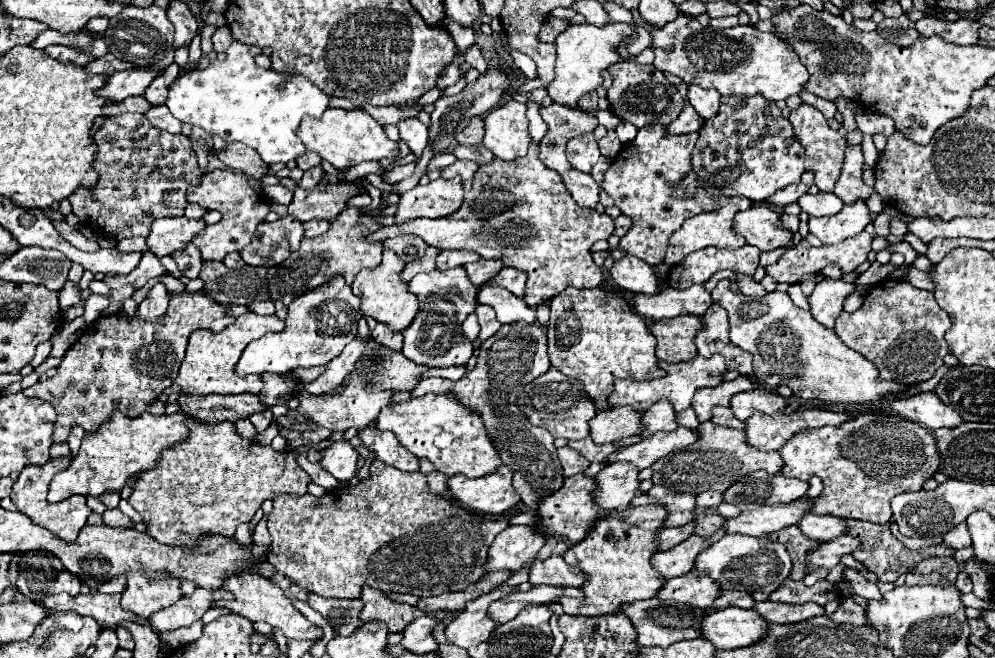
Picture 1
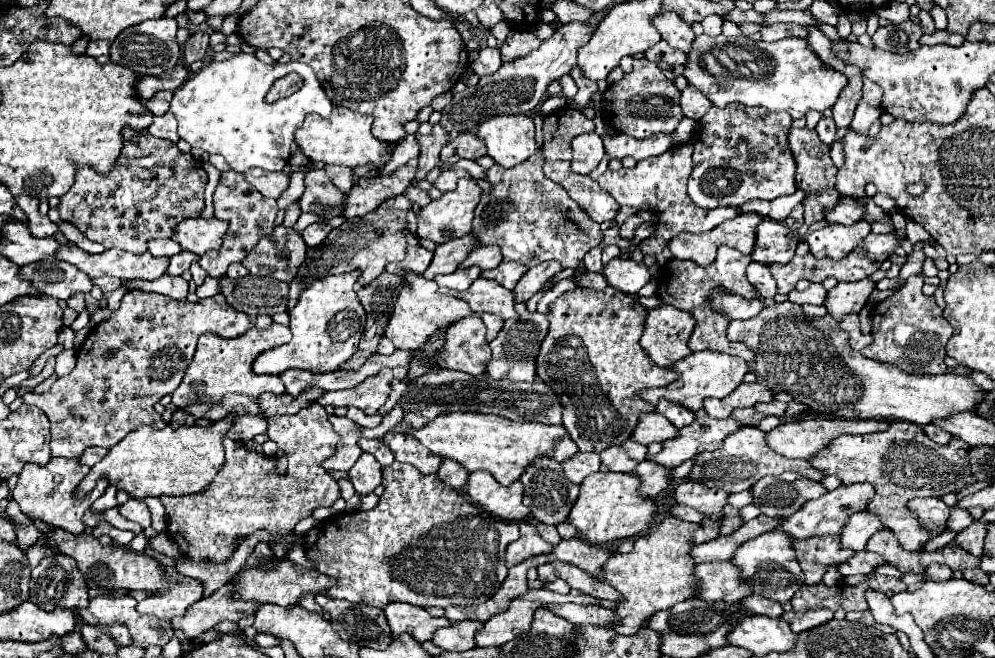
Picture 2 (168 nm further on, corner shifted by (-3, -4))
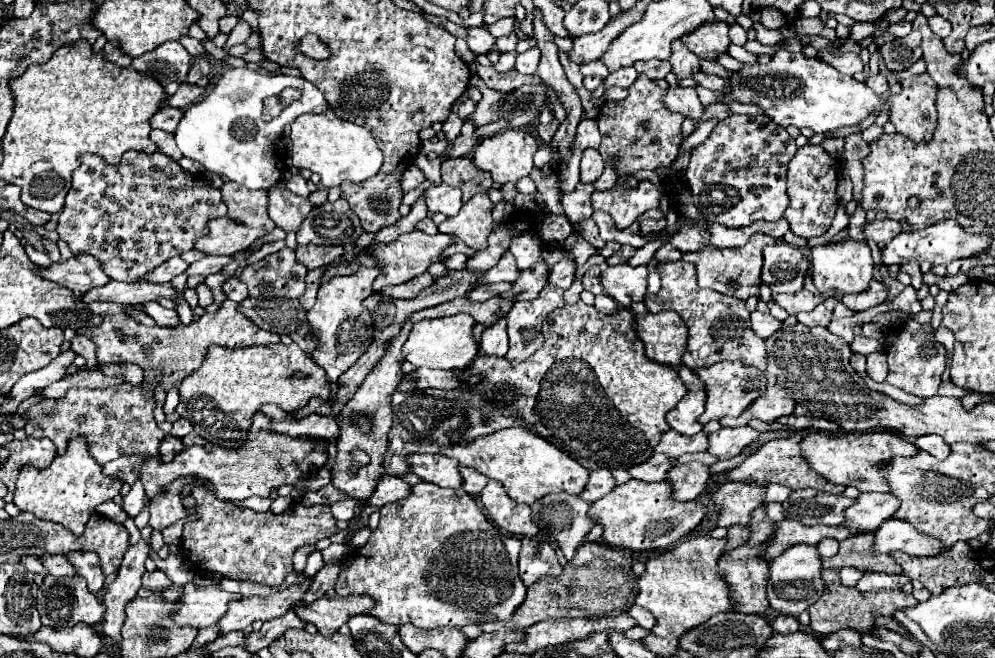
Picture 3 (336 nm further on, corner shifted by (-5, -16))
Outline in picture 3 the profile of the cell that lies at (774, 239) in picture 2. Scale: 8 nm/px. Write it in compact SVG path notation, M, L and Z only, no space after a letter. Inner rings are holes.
M777 242L775 246L767 246L763 254L763 284L767 284L777 294L795 294L803 288L811 262L799 248Z

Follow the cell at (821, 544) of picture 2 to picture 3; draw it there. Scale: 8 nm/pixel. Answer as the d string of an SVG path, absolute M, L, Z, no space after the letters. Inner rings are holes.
M859 534L853 538L847 538L841 542L839 554L833 558L823 558L823 568L843 568L843 566L855 566L863 572L885 572L885 574L901 574L903 570L899 564L891 560L889 554L883 556L871 556L871 544L873 534Z

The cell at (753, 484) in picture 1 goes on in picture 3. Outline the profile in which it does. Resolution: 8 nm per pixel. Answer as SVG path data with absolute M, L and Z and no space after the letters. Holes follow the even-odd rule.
M805 488L805 490L795 490L783 504L783 510L787 518L795 518L805 526L815 526L815 524L839 526L845 520L845 510L853 502L855 500L849 500L845 496Z

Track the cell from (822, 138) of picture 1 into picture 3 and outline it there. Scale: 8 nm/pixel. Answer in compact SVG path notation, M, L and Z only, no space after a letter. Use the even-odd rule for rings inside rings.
M805 144L803 148L797 150L793 160L789 162L787 170L787 196L789 196L789 206L783 214L783 218L789 222L791 232L801 236L801 238L813 238L813 236L823 236L837 210L837 182L839 182L839 162L831 154L827 154L821 146Z

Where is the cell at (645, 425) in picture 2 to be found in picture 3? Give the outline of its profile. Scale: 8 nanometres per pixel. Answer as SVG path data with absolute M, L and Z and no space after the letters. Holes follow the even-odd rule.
M669 430L661 436L661 442L655 446L655 452L663 452L669 458L679 458L681 454L687 454L687 452L703 452L709 448L707 436L709 434L703 430L695 436L683 436L675 430Z

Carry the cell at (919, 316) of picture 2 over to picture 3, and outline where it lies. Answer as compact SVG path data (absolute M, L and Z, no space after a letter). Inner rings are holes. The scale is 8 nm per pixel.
M907 320L897 330L895 344L887 348L887 360L889 360L889 376L887 376L889 384L921 398L937 394L941 374L945 370L945 346L933 340L933 330L929 324L917 324L913 320Z

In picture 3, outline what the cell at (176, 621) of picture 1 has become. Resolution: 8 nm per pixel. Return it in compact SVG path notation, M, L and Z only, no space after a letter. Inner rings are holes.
M311 580L293 584L267 598L253 596L253 598L243 598L243 600L231 602L227 614L219 620L219 628L223 630L223 634L227 634L231 630L243 630L243 628L251 626L255 620L267 622L267 620L279 618L279 616L287 614L303 598L303 594L309 590L309 586L311 586Z

